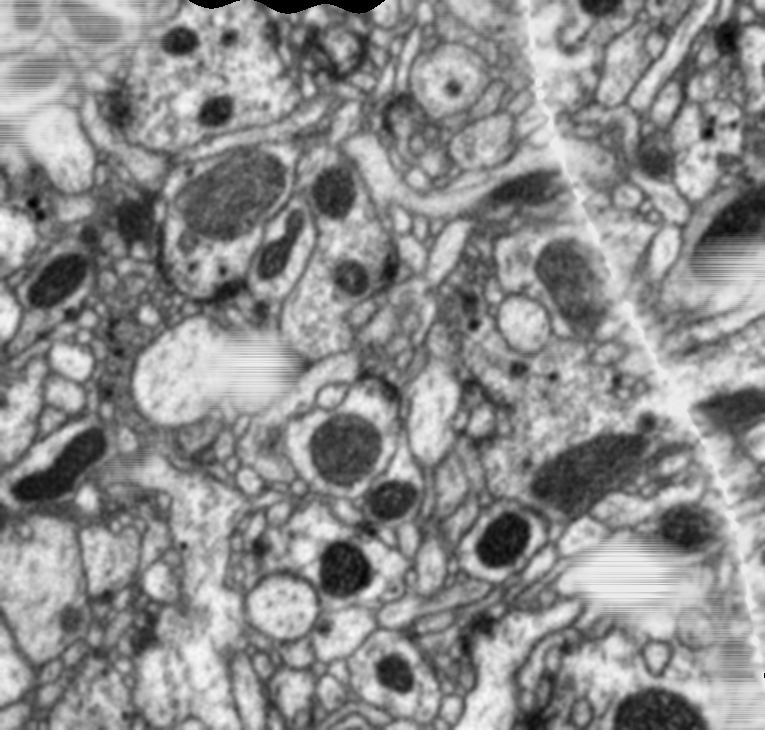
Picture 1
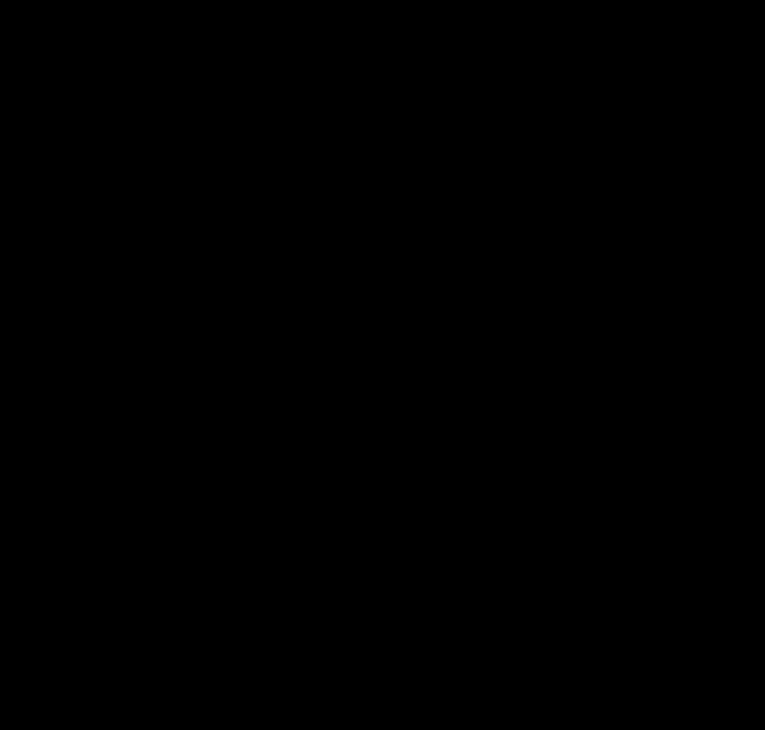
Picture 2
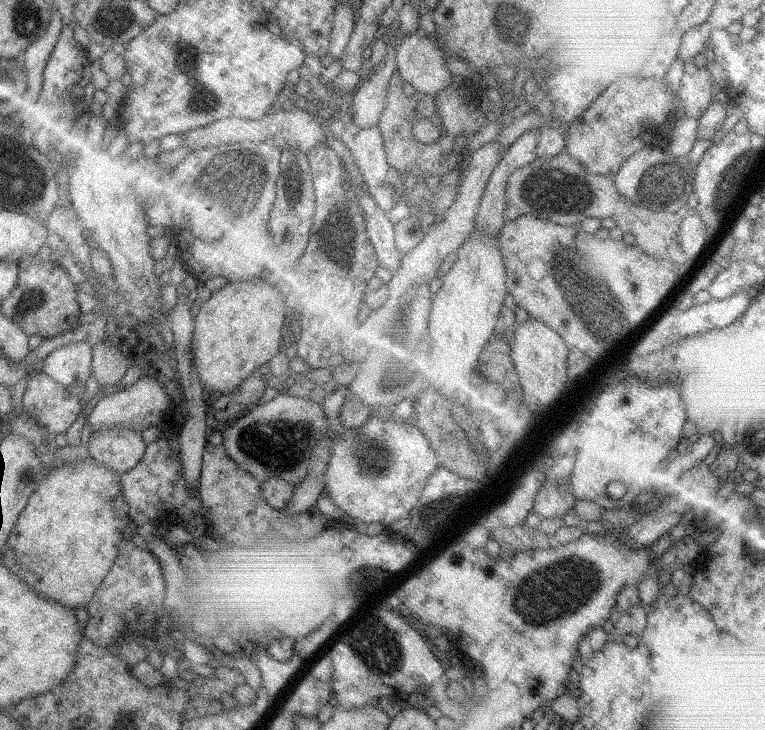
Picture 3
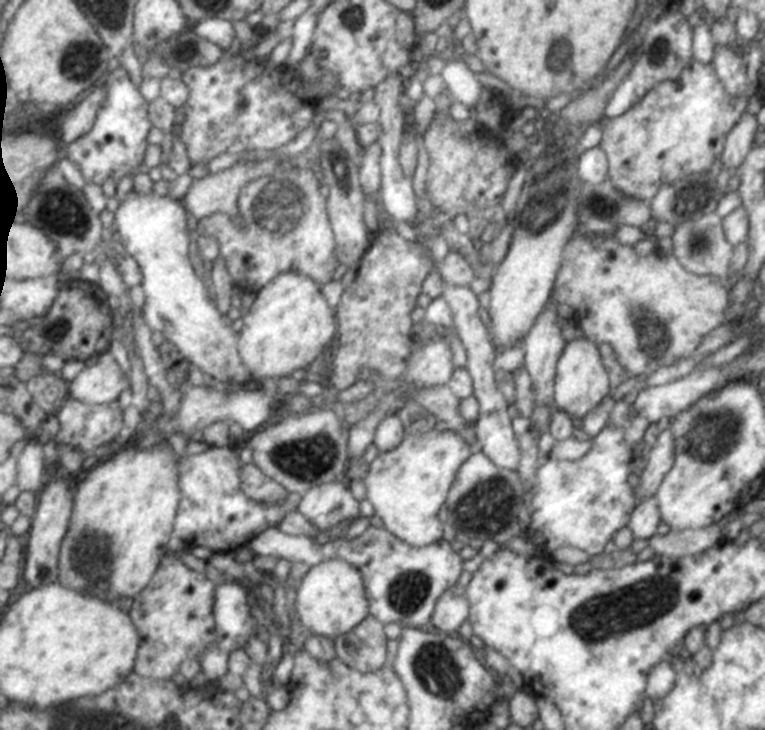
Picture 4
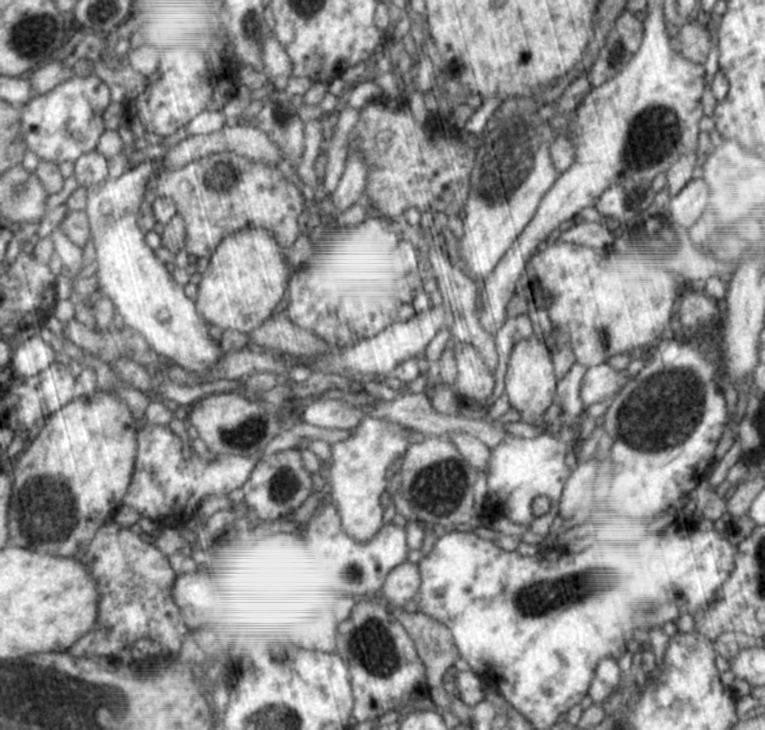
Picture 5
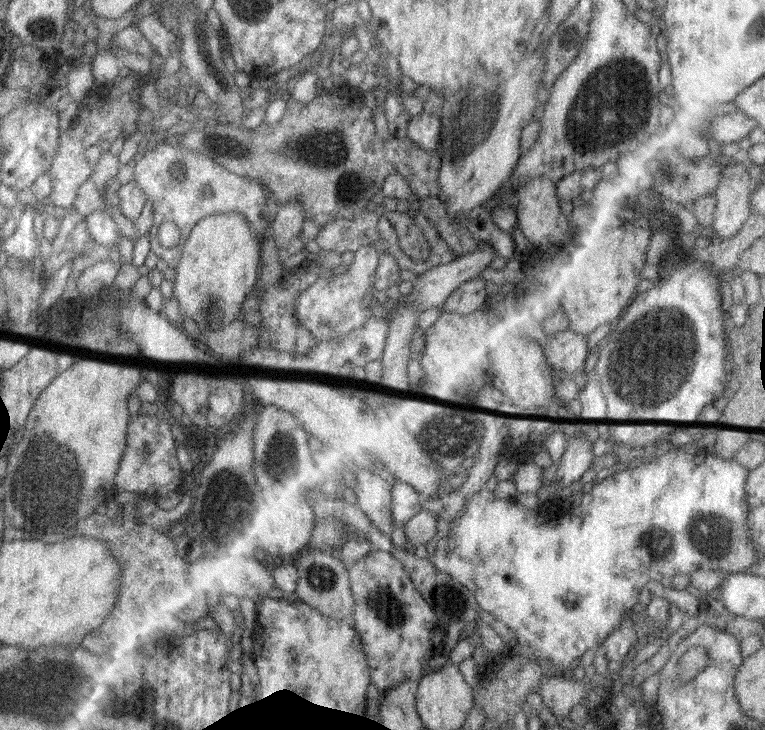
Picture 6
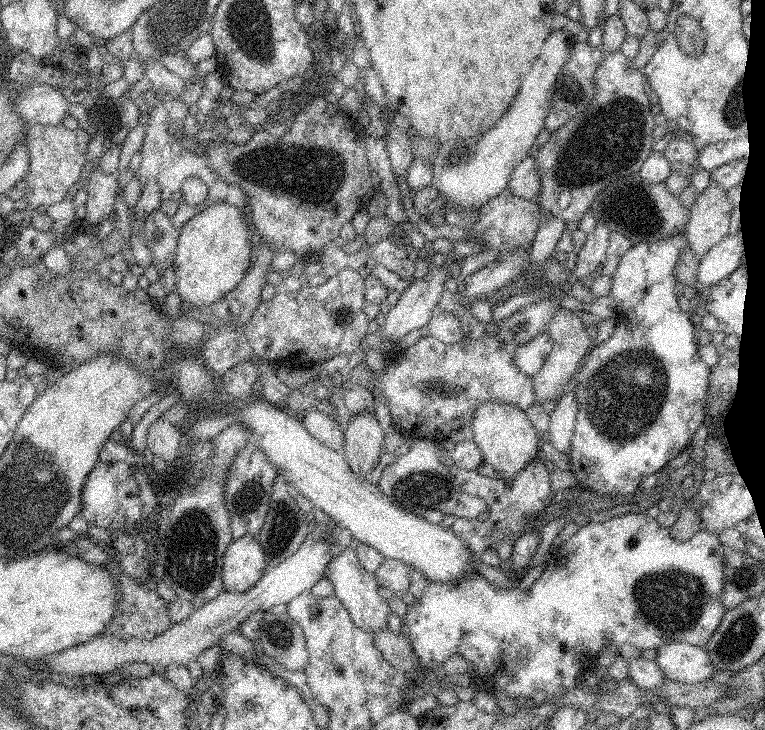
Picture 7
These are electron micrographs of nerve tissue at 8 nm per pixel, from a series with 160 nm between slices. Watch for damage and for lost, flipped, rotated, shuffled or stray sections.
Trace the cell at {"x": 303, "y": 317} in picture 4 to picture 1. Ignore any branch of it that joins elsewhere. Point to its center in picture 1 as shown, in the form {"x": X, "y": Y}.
{"x": 189, "y": 367}

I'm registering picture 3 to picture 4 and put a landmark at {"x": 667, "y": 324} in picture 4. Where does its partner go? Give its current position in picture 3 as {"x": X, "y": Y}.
{"x": 627, "y": 321}

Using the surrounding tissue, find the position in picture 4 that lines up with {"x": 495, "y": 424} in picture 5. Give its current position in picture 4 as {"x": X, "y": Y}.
{"x": 550, "y": 442}

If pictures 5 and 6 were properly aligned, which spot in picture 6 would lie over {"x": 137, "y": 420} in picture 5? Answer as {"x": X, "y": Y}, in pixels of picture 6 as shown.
{"x": 119, "y": 400}

